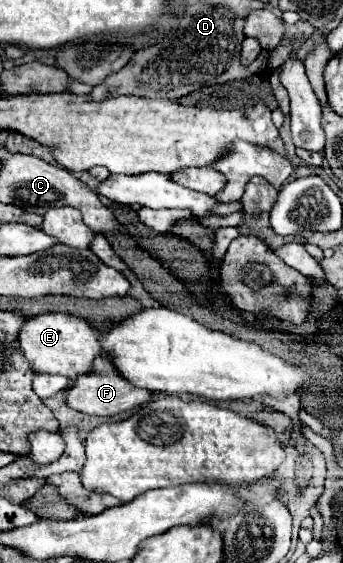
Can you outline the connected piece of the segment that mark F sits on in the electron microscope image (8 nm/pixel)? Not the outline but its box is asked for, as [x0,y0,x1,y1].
[66,356,154,416]

